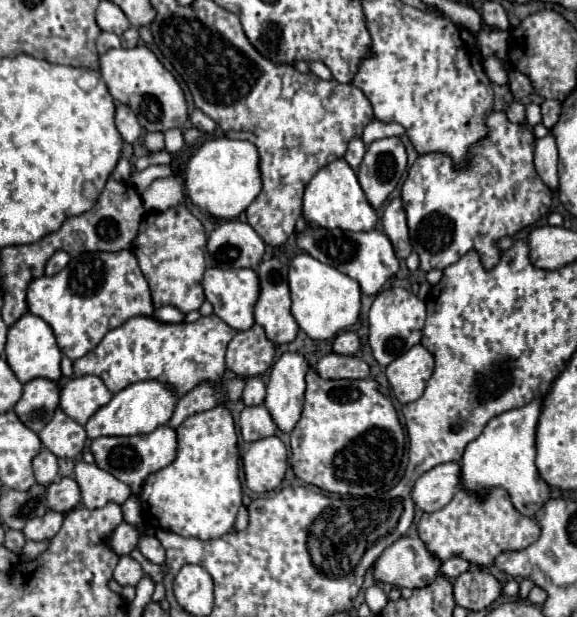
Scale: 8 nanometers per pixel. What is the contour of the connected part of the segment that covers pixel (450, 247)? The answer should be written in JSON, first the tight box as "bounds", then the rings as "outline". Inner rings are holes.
{"bounds":[402,112,552,272],"outline":[[[492,112],[486,118],[486,138],[474,142],[470,146],[466,164],[456,168],[448,154],[422,154],[412,164],[408,178],[402,186],[402,202],[406,208],[410,240],[414,252],[420,256],[420,268],[424,272],[430,270],[444,270],[446,266],[454,264],[464,256],[468,250],[478,250],[482,256],[482,264],[486,270],[492,270],[502,256],[498,248],[500,238],[512,236],[540,218],[548,216],[552,204],[552,190],[542,182],[534,168],[534,134],[532,128],[526,124],[512,124],[508,122],[504,112]]]}

